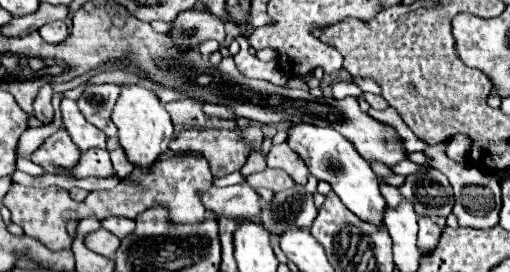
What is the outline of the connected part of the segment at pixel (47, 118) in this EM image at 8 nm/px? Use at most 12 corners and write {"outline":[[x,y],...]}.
{"outline":[[43,86],[33,104],[33,116],[53,122],[51,86]]}

